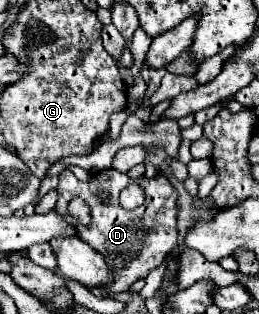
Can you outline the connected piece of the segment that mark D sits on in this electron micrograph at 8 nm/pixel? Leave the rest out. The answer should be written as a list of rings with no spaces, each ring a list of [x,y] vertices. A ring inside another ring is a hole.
[[[109,168],[109,170],[101,170],[101,172],[93,174],[87,182],[83,182],[83,180],[77,180],[69,170],[63,170],[59,174],[57,192],[59,192],[59,200],[57,200],[55,208],[63,216],[69,216],[67,206],[77,196],[89,206],[91,224],[89,226],[77,224],[79,236],[83,242],[87,242],[91,248],[99,250],[107,258],[107,264],[111,266],[111,272],[115,274],[115,282],[111,282],[111,286],[107,286],[107,290],[111,294],[129,290],[135,280],[145,278],[177,246],[177,236],[179,236],[179,232],[177,232],[177,198],[179,198],[179,194],[171,186],[169,178],[165,178],[163,174],[157,174],[153,178],[141,176],[137,180],[131,180],[127,174]],[[131,182],[145,188],[147,200],[143,206],[139,206],[135,210],[125,210],[119,204],[119,192],[125,186],[129,186]],[[103,190],[111,192],[109,204],[101,204],[97,198],[97,194]]]

